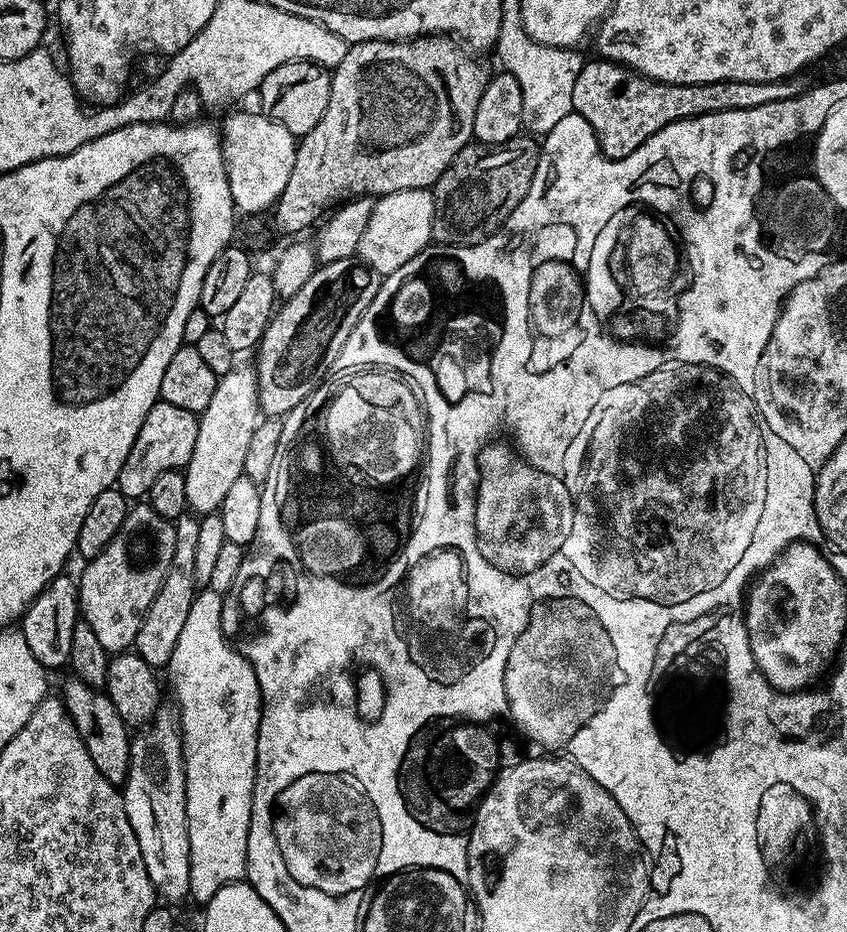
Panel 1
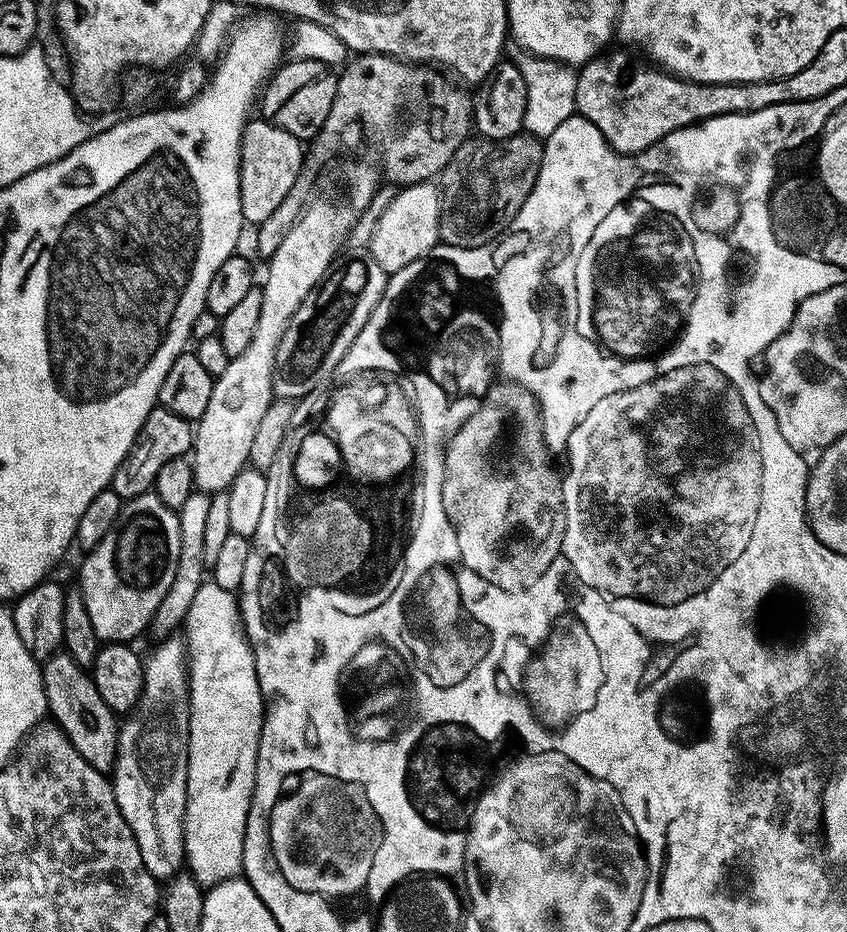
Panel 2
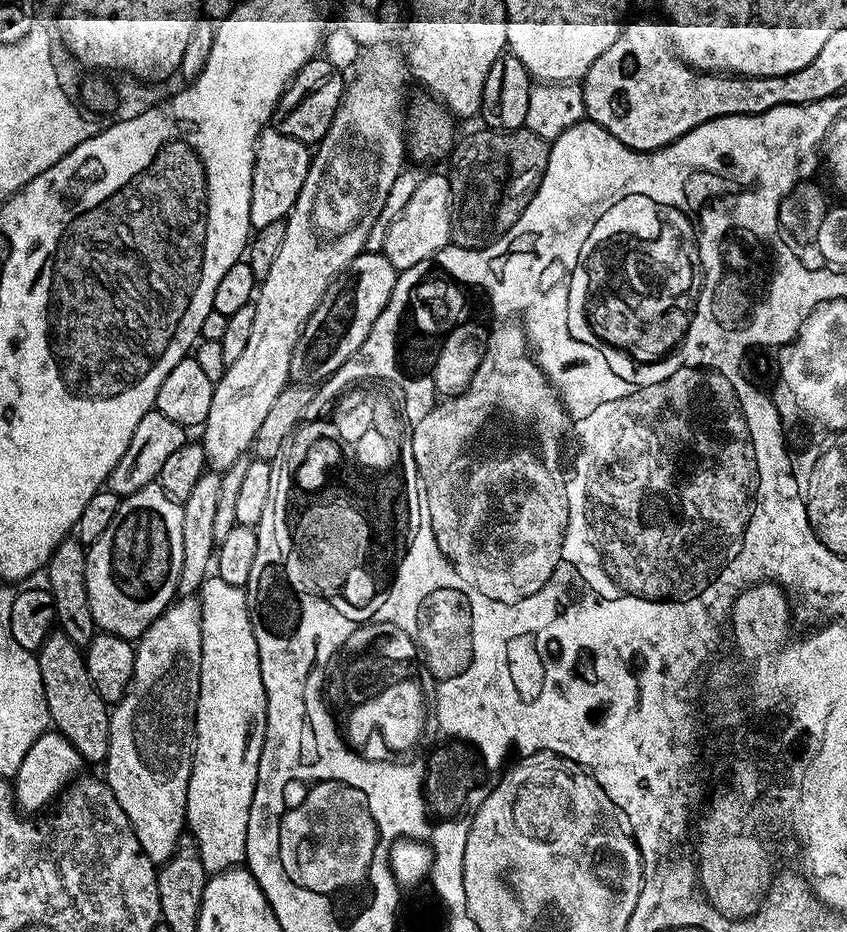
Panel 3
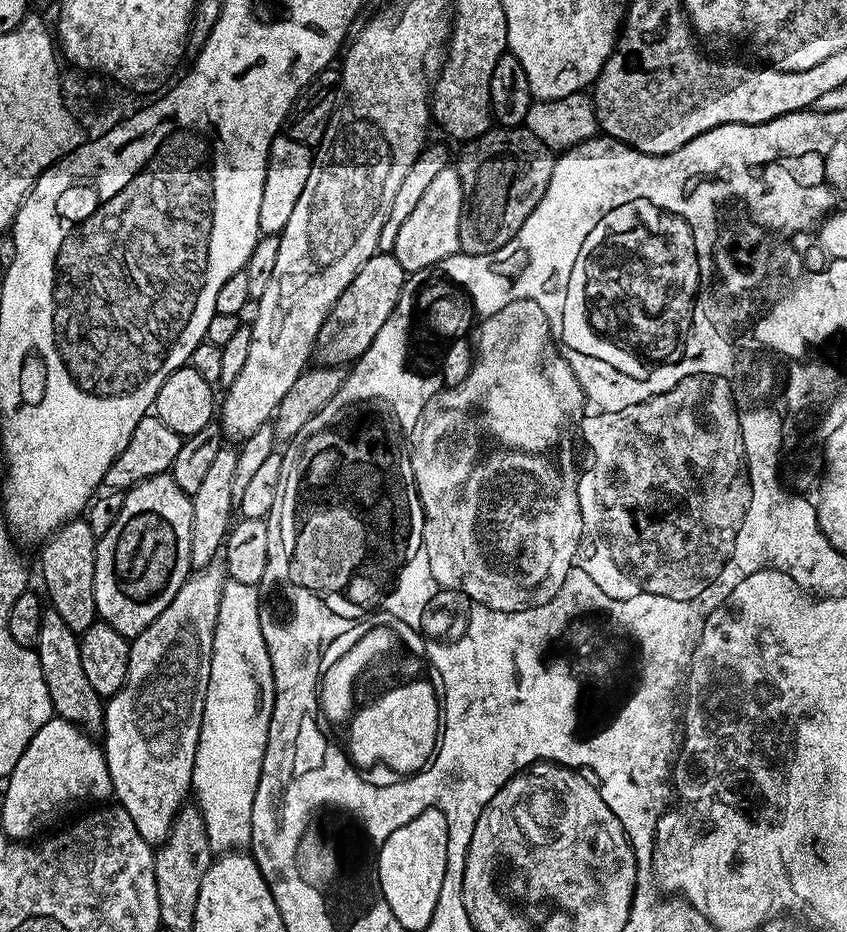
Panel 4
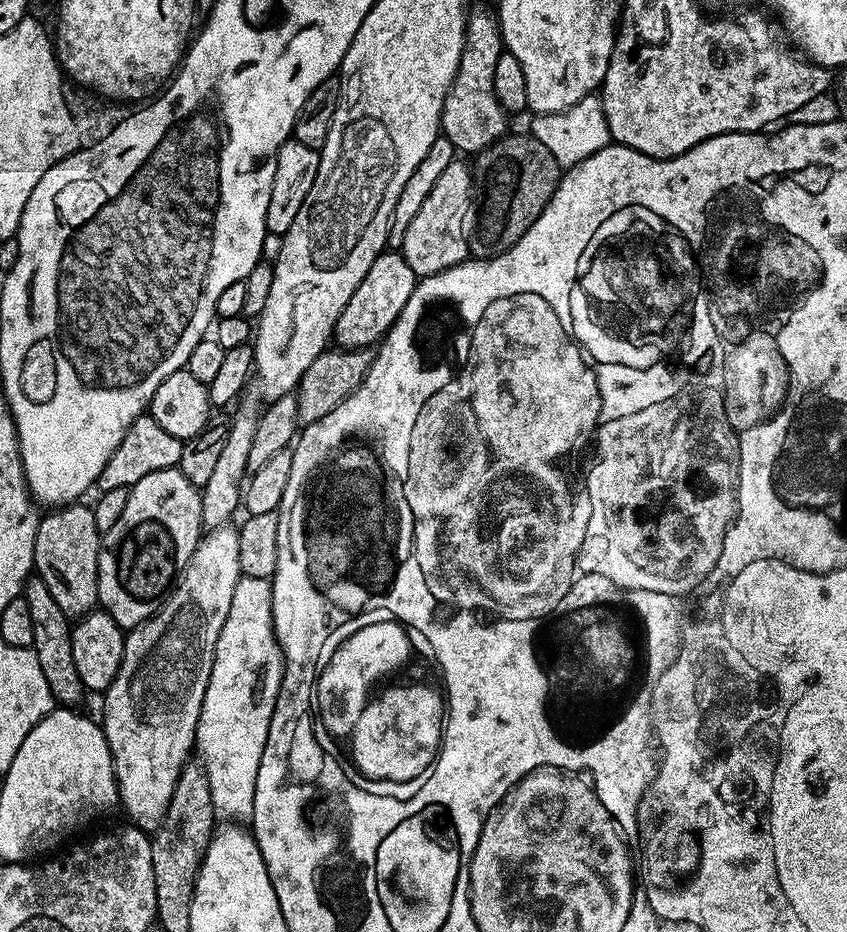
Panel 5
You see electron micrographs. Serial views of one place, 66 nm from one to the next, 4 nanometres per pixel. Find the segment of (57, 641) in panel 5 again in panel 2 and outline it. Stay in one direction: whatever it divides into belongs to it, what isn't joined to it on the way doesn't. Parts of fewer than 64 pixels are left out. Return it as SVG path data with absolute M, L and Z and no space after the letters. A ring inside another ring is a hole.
M61 650L54 653L50 659L43 661L44 693L48 703L51 719L70 738L74 750L94 766L94 770L105 774L111 773L116 767L118 754L118 738L120 724L117 713L106 706L102 694L98 694L98 686L94 686L91 675L77 660L70 658L67 652Z

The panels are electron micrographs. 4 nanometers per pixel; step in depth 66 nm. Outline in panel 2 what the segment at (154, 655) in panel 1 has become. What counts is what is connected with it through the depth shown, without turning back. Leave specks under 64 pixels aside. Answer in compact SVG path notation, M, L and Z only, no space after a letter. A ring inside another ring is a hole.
M194 490L178 509L178 570L174 570L174 582L170 590L166 590L166 598L162 598L158 610L154 610L150 632L151 635L156 635L156 638L167 638L183 625L190 605L198 595L198 586L206 583L203 538L211 501L212 496L209 493Z

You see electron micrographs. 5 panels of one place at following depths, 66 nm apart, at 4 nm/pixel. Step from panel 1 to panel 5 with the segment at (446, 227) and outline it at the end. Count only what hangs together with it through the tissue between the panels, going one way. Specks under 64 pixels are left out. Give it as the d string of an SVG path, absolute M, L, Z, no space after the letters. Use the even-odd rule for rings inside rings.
M505 134L488 148L475 153L474 176L478 188L484 191L484 205L480 208L480 221L468 236L468 250L473 257L497 256L522 238L530 226L546 210L554 190L560 184L560 163L531 134L512 136Z

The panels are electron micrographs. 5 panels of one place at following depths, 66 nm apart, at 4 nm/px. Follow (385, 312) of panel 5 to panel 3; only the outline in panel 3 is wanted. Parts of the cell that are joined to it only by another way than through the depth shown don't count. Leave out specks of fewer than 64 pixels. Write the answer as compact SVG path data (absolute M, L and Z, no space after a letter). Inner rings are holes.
M365 250L353 258L352 267L344 278L348 280L341 279L333 284L304 323L302 338L296 343L290 362L290 377L295 383L319 385L356 355L362 342L366 342L374 322L378 322L378 314L382 314L386 302L390 302L397 275L398 269L384 257L383 251Z

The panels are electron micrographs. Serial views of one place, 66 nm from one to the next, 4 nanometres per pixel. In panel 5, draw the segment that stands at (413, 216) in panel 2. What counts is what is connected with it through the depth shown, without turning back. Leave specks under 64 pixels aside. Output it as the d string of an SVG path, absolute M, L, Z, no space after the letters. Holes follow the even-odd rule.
M460 158L454 159L450 162L450 166L446 166L446 170L442 170L442 178L438 178L438 182L434 182L434 190L430 190L426 202L422 202L418 215L414 217L414 222L410 222L410 226L406 230L402 254L406 258L410 270L414 270L417 278L433 276L442 270L452 268L455 264L460 264L463 260L469 259L468 236L466 235L466 228L464 232L464 219L467 218L468 207L472 204L474 172L469 165L467 168L462 160Z

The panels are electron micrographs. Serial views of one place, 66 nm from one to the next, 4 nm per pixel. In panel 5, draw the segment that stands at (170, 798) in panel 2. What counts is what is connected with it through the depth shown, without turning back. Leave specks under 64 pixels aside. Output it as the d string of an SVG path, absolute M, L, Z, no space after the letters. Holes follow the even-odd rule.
M225 526L223 528L213 528L201 539L200 545L196 548L196 553L192 555L192 561L188 563L188 569L181 574L180 582L176 589L168 595L167 600L158 612L155 612L149 620L142 622L137 628L131 629L124 638L124 653L122 654L122 666L114 678L114 682L109 686L108 691L103 693L104 700L104 720L102 727L106 734L106 742L110 746L110 754L114 762L116 771L116 785L120 791L119 807L124 808L124 812L129 816L131 823L143 832L149 834L155 832L156 827L166 818L166 806L170 806L170 798L174 794L174 786L178 786L178 774L189 763L188 751L193 751L196 742L196 727L200 721L200 711L202 710L202 698L206 694L206 686L210 682L210 670L214 666L214 654L218 646L218 634L222 634L222 626L226 626L226 614L230 614L230 602L234 598L234 586L238 586L241 578L240 563L238 562L238 538L239 531L235 527Z

